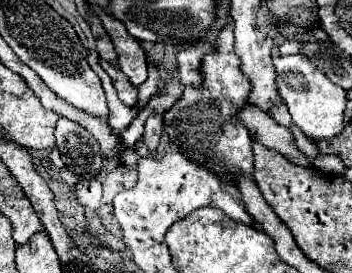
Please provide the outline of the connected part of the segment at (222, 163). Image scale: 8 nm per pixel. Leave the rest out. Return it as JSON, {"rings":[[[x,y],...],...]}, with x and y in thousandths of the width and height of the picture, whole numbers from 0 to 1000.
{"rings":[[[651,81],[611,147],[611,190],[571,212],[571,322],[531,315],[520,359],[497,374],[486,403],[469,410],[474,491],[491,527],[503,527],[534,579],[594,615],[611,637],[651,637],[662,659],[668,623],[719,645],[713,579],[713,491],[668,432],[679,388],[702,374],[713,330],[713,293],[679,256],[679,212],[668,198],[662,81]]]}

